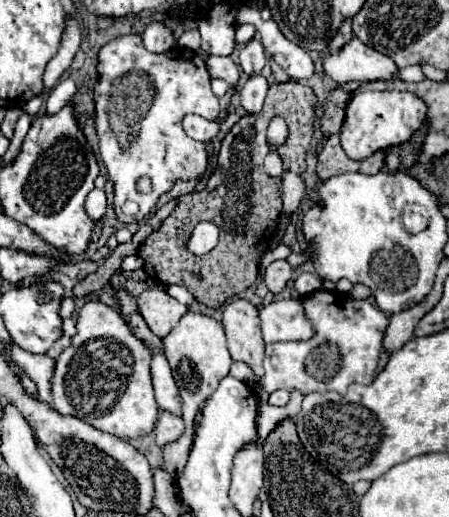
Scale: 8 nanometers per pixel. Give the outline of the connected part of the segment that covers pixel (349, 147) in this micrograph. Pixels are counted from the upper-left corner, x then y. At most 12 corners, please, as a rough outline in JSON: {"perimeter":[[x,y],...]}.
{"perimeter":[[361,91],[345,105],[353,161],[401,145],[427,119],[411,91]]}

